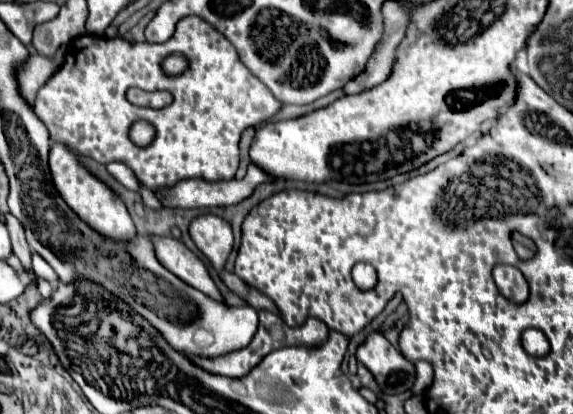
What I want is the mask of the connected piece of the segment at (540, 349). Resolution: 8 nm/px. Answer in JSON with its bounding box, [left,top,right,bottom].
[522,330,550,356]

